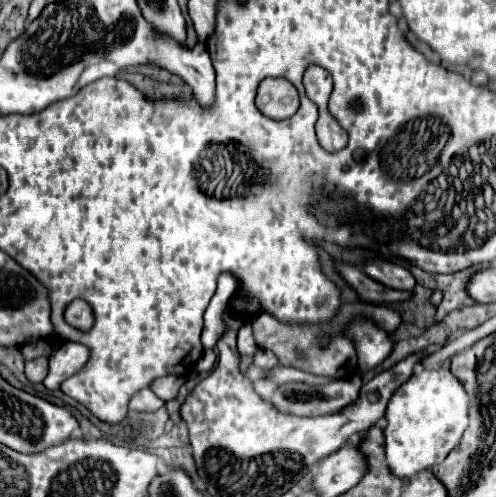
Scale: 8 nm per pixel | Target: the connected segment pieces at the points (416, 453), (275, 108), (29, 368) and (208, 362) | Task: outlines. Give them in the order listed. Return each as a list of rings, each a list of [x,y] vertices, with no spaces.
[[[417,370],[401,384],[385,412],[385,460],[393,476],[409,478],[441,464],[467,428],[467,394],[449,370]]]
[[[265,78],[257,88],[255,104],[269,118],[291,118],[299,108],[297,88],[285,78]]]
[[[37,358],[25,364],[25,374],[31,382],[41,382],[47,376],[47,358]]]
[[[211,349],[204,350],[201,358],[198,360],[196,364],[196,368],[198,372],[209,372],[213,369],[216,361],[217,355]]]

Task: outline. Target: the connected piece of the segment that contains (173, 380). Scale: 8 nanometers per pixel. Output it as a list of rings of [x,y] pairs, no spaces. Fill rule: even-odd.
[[[161,376],[161,378],[153,380],[153,382],[149,384],[149,388],[151,388],[161,400],[167,402],[167,400],[173,400],[173,398],[177,396],[181,384],[183,384],[183,380],[177,378],[177,376]]]

